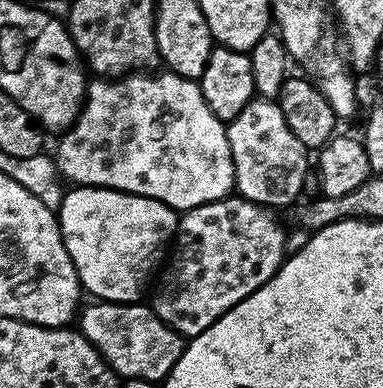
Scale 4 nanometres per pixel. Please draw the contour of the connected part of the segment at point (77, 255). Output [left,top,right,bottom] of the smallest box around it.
[58,186,178,304]

